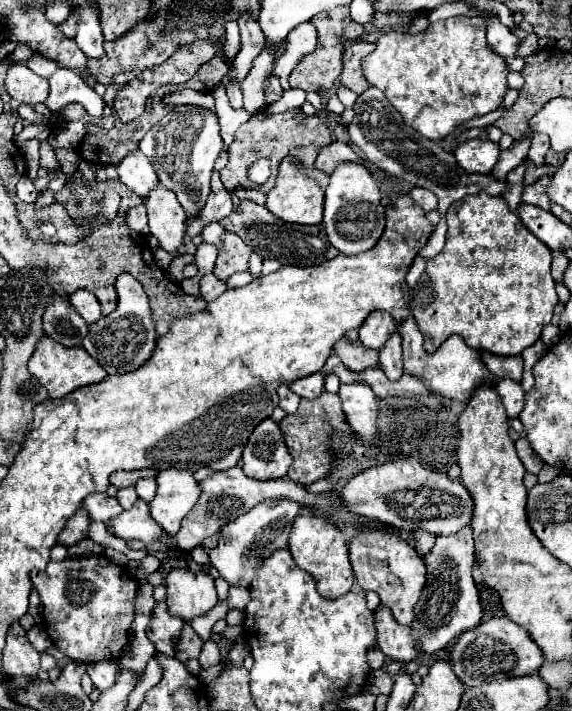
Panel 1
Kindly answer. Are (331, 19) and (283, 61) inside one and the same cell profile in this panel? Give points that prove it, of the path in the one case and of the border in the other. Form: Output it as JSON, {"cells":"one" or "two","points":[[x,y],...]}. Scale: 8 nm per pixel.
{"cells":"two","points":[[288,74],[292,72],[294,66],[306,54],[309,54],[310,52],[313,52],[316,49],[318,43],[317,30],[312,23],[309,23]]}

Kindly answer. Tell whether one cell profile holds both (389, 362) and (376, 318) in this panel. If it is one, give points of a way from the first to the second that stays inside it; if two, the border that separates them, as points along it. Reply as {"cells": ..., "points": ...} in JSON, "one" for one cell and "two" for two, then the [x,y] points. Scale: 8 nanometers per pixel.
{"cells":"two","points":[[379,351],[384,347],[384,344],[388,343],[389,337],[392,337],[392,334],[395,331],[397,331]]}

